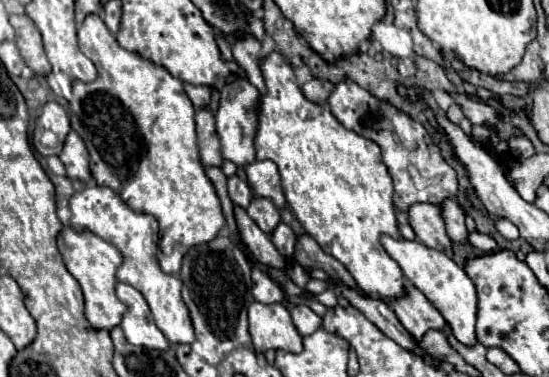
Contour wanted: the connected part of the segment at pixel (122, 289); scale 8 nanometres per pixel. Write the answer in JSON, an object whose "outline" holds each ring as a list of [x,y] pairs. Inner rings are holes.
{"outline":[[[117,283],[117,297],[127,305],[127,311],[121,321],[127,341],[131,345],[139,345],[145,349],[169,349],[169,341],[157,329],[145,297],[127,283]]]}

